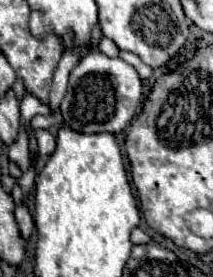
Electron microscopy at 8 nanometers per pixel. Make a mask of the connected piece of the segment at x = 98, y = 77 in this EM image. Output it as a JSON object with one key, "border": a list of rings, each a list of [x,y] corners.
{"border":[[[90,50],[70,72],[68,92],[60,104],[64,126],[82,134],[122,132],[134,118],[142,100],[142,82],[138,72],[120,58],[108,58],[98,50]]]}

